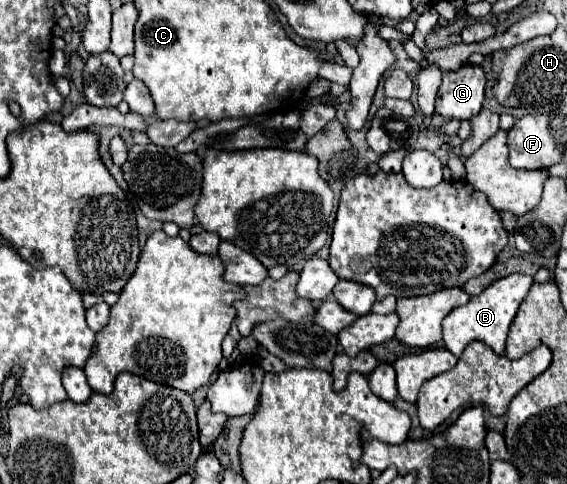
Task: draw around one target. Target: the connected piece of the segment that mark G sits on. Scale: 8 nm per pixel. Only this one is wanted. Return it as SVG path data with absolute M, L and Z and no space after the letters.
M465 63L457 71L443 71L443 83L435 99L435 113L445 119L471 119L481 111L485 97L485 73Z

